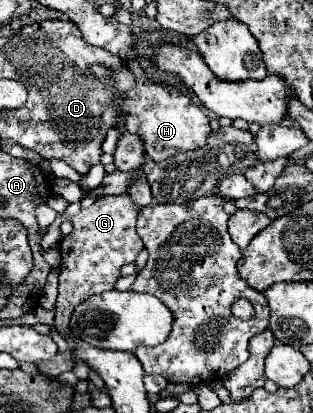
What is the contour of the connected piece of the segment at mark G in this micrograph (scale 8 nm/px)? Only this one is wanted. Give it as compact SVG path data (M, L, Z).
M129 193L99 197L89 209L81 209L71 217L73 231L61 241L61 273L59 273L59 297L55 307L55 325L61 335L73 337L69 329L69 319L73 309L95 293L113 289L120 278L121 265L137 259L143 243L137 235L135 223L139 215L139 205L133 203Z

